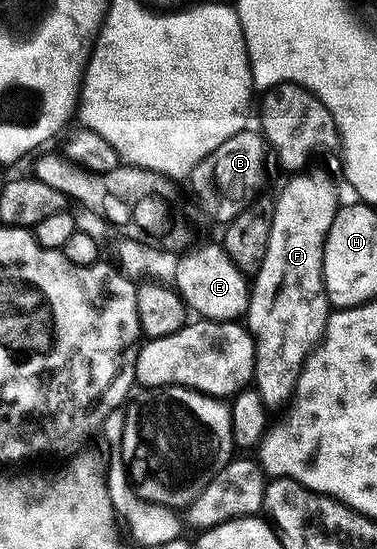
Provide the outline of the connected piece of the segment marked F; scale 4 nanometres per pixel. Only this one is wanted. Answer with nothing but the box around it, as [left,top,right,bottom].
[247,171,339,409]

